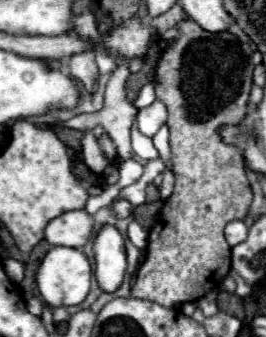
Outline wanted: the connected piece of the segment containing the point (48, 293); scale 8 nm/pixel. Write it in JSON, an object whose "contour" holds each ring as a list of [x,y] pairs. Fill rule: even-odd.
{"contour":[[[54,246],[44,256],[44,260],[40,262],[38,272],[36,272],[36,284],[38,284],[42,298],[54,308],[82,304],[90,292],[90,280],[92,280],[92,268],[90,268],[88,256],[82,250],[68,248],[68,246]]]}

